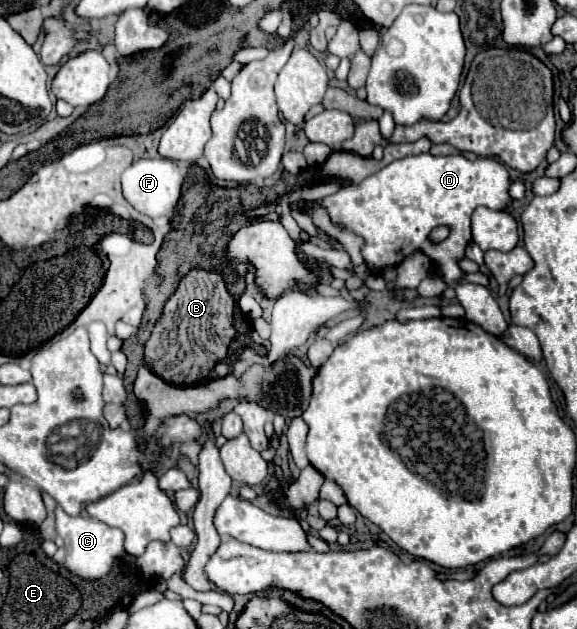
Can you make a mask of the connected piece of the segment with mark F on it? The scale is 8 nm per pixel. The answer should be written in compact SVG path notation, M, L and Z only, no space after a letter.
M162 157L140 159L122 173L122 195L138 213L154 219L162 215L170 215L174 211L180 199L182 181L184 181L184 175L174 161L162 159Z

